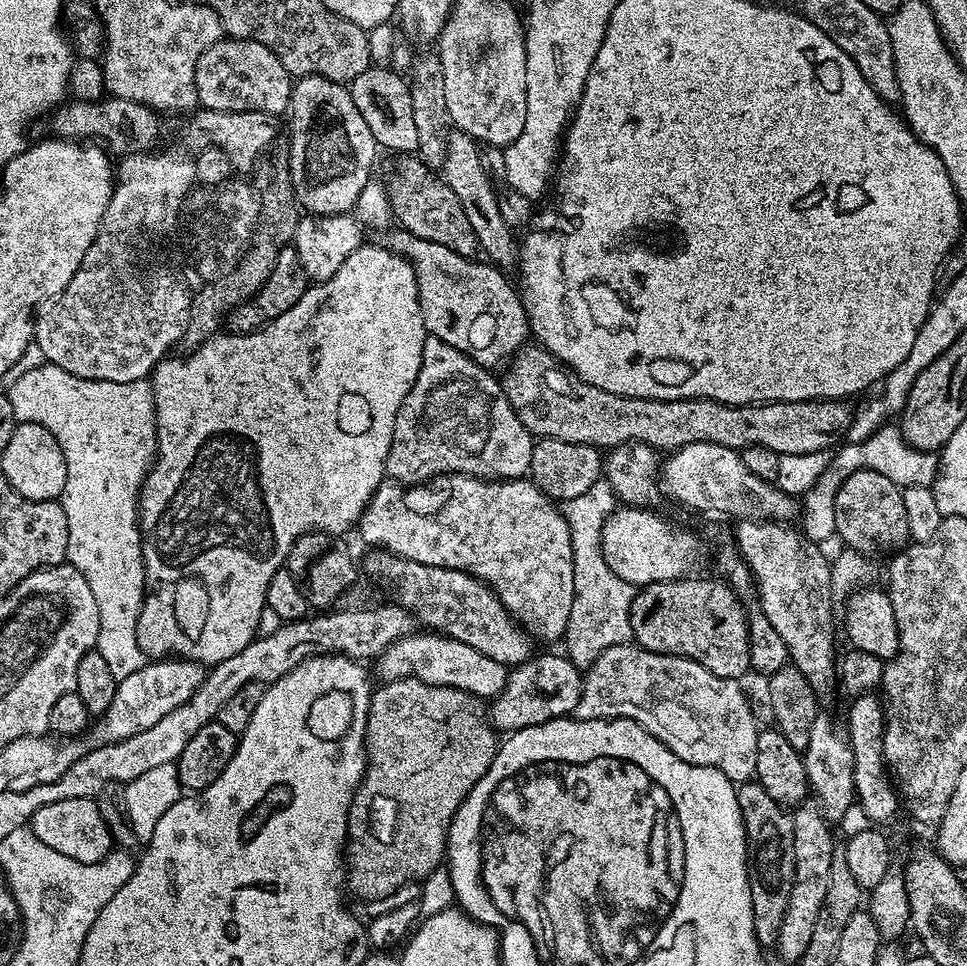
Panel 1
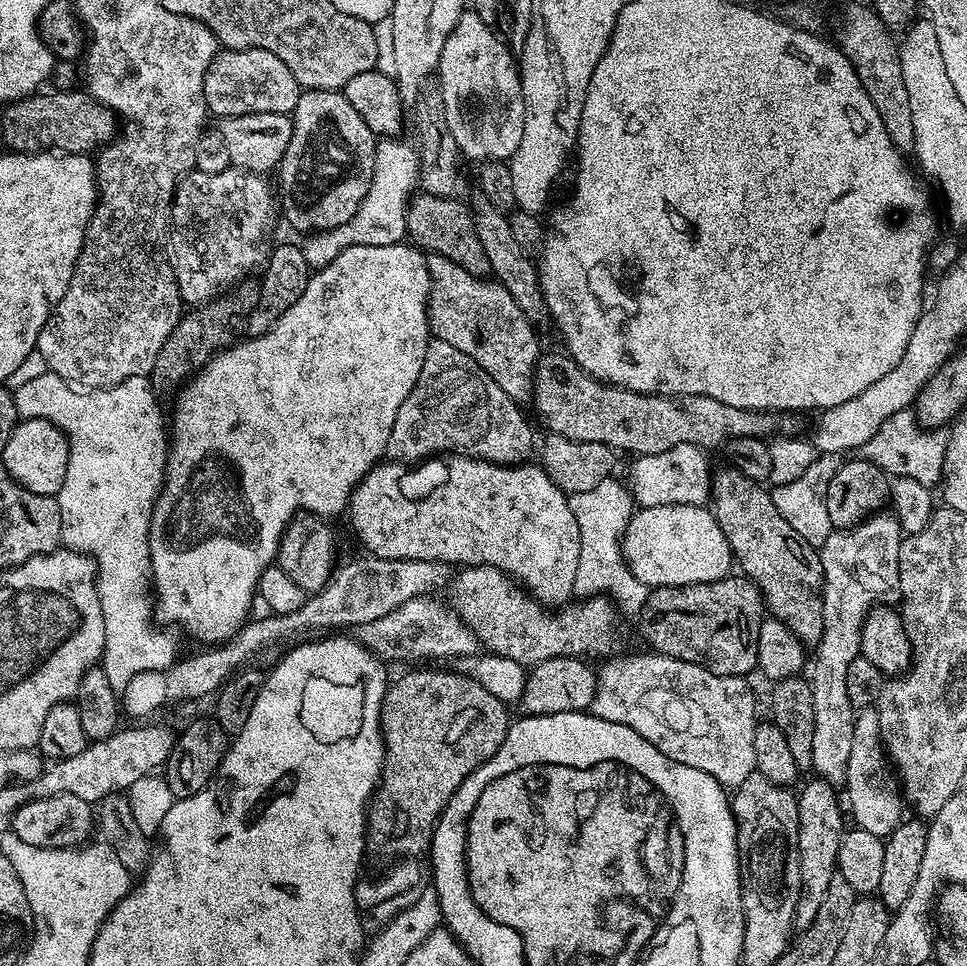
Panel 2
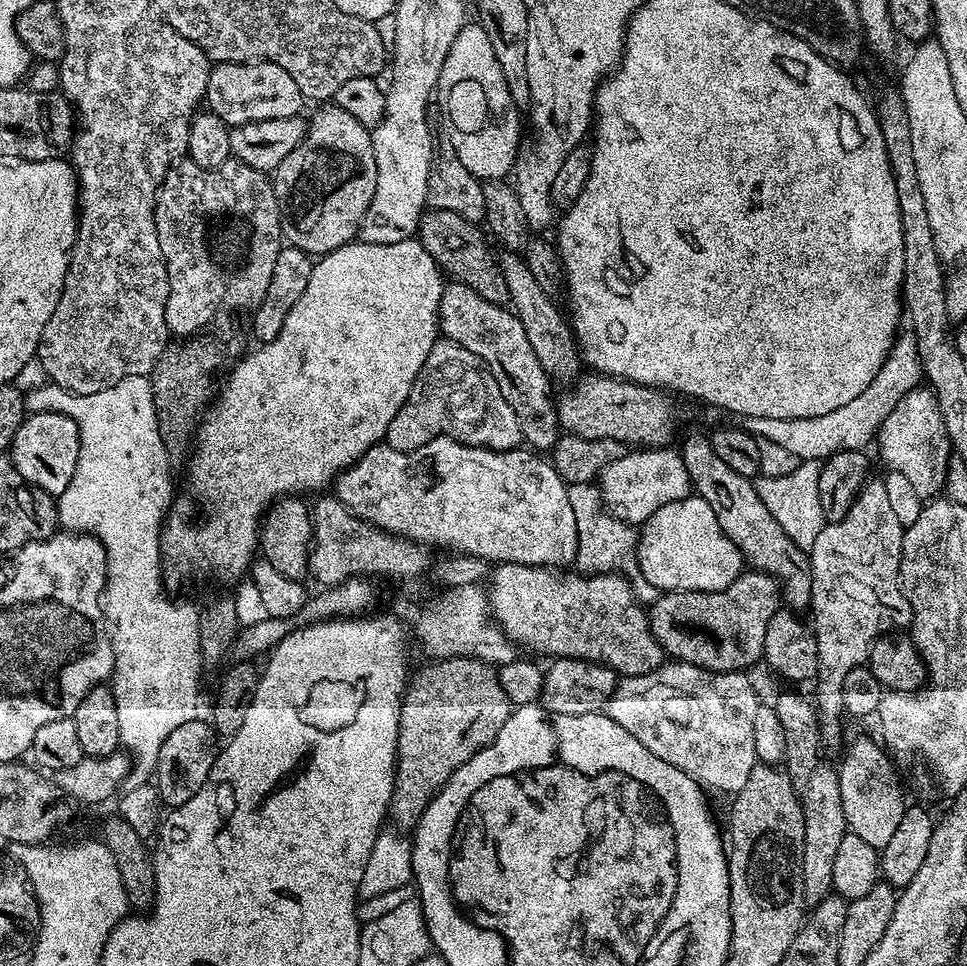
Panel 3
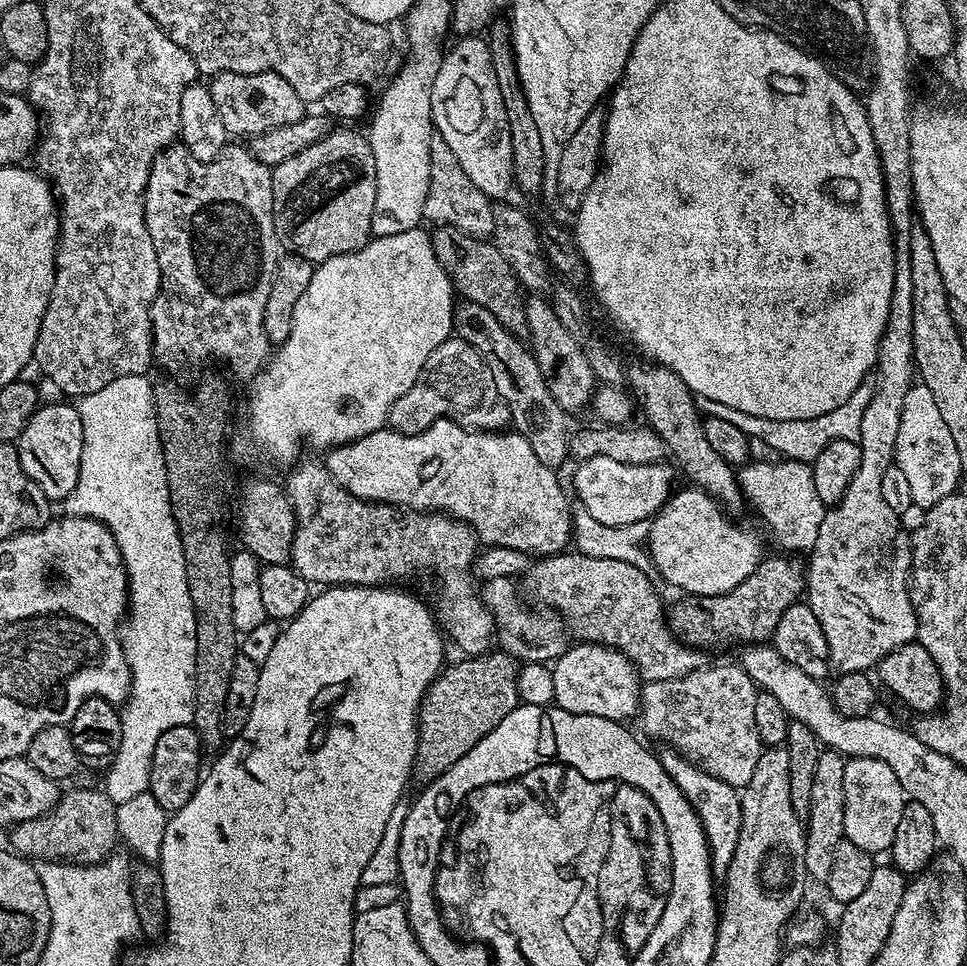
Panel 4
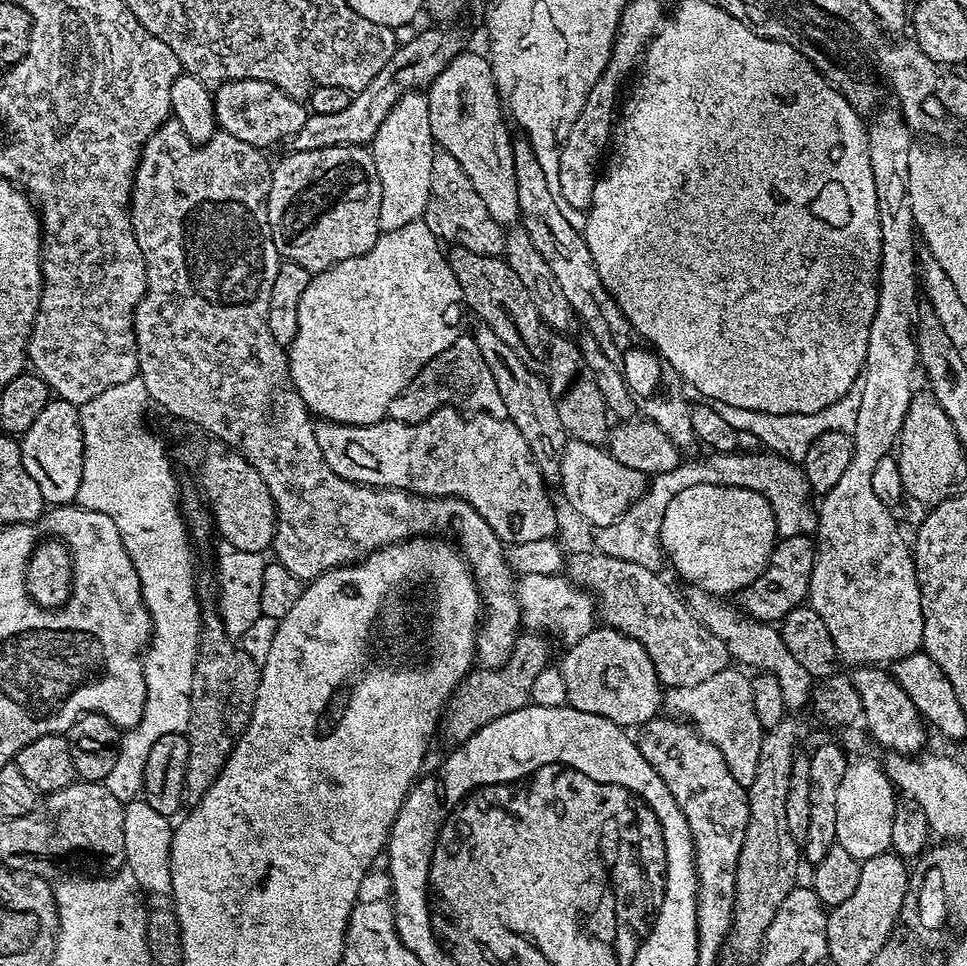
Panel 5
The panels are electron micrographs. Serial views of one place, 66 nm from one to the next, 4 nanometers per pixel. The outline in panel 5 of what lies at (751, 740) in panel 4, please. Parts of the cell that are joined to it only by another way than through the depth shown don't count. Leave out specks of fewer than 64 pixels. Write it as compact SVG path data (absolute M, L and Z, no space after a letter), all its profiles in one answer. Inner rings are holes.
M729 666L723 668L714 678L706 678L706 682L698 682L698 686L689 688L669 688L663 693L662 708L665 713L671 714L676 718L683 718L691 722L700 735L705 736L718 750L722 750L722 758L726 766L730 766L730 772L743 788L748 789L754 782L754 774L758 774L758 756L760 747L764 741L766 729L758 722L758 714L754 712L754 694L752 693L751 679L743 671Z

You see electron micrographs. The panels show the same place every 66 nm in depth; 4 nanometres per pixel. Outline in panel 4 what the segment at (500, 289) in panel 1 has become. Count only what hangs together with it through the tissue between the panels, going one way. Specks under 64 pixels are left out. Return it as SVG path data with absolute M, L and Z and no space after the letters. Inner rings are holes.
M461 303L454 313L454 324L457 337L474 346L486 362L487 369L494 377L494 386L511 412L511 427L526 438L544 466L550 466L553 470L560 469L569 455L570 427L566 422L568 414L554 402L530 348L519 337L506 330L494 314L476 303Z

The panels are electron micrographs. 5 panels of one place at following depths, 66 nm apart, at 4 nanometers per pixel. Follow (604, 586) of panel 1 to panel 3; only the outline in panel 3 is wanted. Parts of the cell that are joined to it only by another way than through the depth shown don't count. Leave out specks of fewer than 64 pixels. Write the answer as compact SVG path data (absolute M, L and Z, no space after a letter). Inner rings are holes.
M595 483L568 484L568 493L570 494L570 506L574 510L574 522L578 526L575 567L584 574L617 573L630 582L641 604L652 605L658 595L658 589L650 582L646 582L640 569L640 563L636 557L637 529L633 525L625 524L623 520L617 520L608 511L600 495L600 489Z

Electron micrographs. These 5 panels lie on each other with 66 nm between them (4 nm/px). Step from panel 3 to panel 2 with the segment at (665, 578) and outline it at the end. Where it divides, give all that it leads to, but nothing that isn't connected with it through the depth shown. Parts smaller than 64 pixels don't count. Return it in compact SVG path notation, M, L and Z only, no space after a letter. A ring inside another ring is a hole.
M698 504L650 506L633 511L620 548L628 569L649 589L673 588L723 580L734 568L726 534L707 507Z

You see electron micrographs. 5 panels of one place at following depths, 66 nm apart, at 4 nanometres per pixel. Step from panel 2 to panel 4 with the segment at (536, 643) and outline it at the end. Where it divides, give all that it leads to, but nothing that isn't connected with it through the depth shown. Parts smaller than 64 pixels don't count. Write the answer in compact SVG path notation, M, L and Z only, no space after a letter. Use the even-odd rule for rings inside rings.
M565 550L554 556L546 556L529 563L523 573L523 591L537 596L541 605L555 610L559 619L568 623L567 631L576 635L577 641L585 644L605 644L607 648L617 648L629 660L641 681L673 680L682 678L691 672L697 672L705 667L705 653L698 648L692 648L679 640L668 629L666 604L660 601L658 593L652 589L649 573L643 567L630 562L622 562L614 558L590 558L586 554L575 550Z

